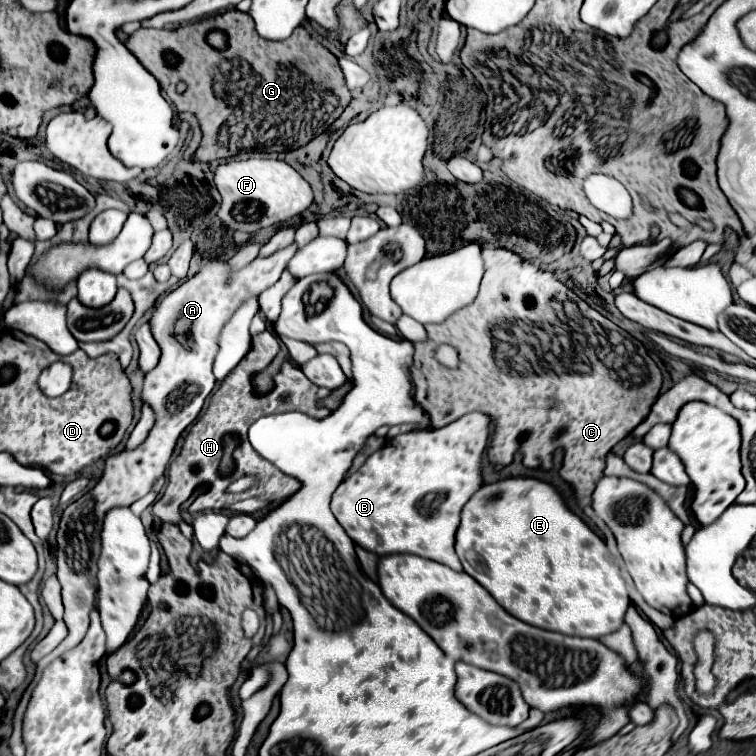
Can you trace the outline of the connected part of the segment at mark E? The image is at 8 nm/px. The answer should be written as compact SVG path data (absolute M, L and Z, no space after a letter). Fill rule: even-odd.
M517 477L483 485L461 511L455 549L465 573L477 579L509 615L533 627L599 639L623 625L629 595L619 567L613 563L605 543L565 507L563 499L549 483ZM469 553L479 557L479 565L469 561Z

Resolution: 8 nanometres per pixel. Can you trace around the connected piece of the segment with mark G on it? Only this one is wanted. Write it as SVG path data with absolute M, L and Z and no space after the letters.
M237 9L207 17L207 25L209 31L223 31L227 35L229 47L217 51L209 45L203 51L195 51L195 55L183 55L181 63L177 63L177 69L181 73L181 81L187 83L187 91L177 93L171 99L179 111L193 113L201 123L203 139L193 153L195 161L205 163L231 155L235 157L247 151L281 153L289 149L299 149L323 131L327 131L327 127L349 105L351 95L345 87L345 79L335 55L331 55L323 45L315 43L315 39L303 27L297 27L293 35L285 41L267 41L257 35L253 19Z

